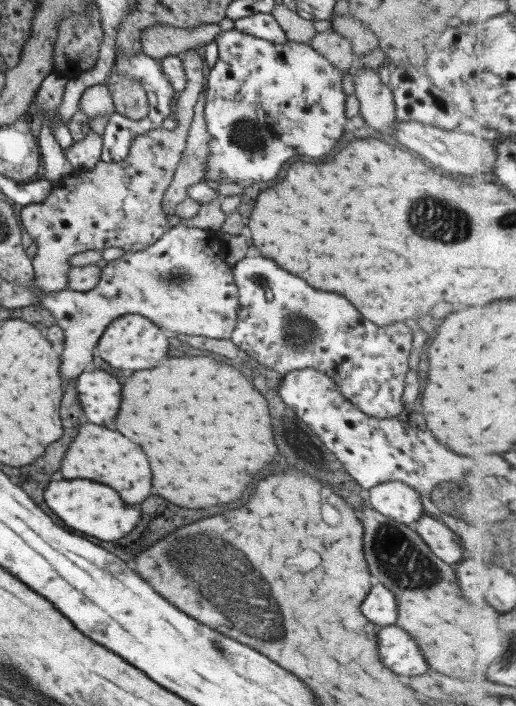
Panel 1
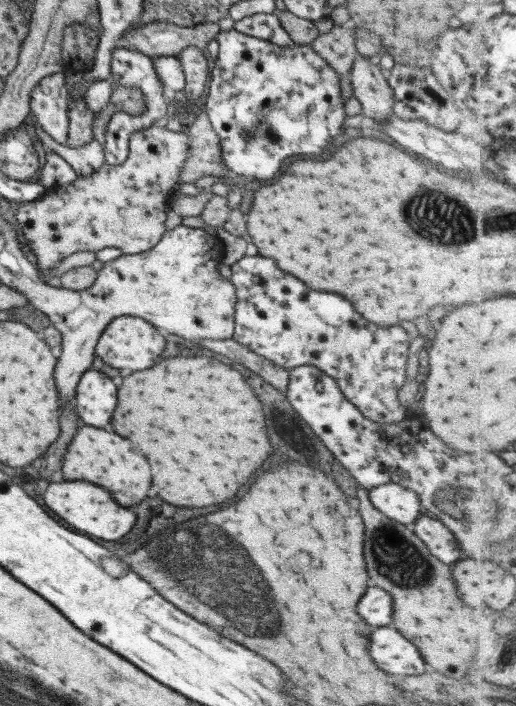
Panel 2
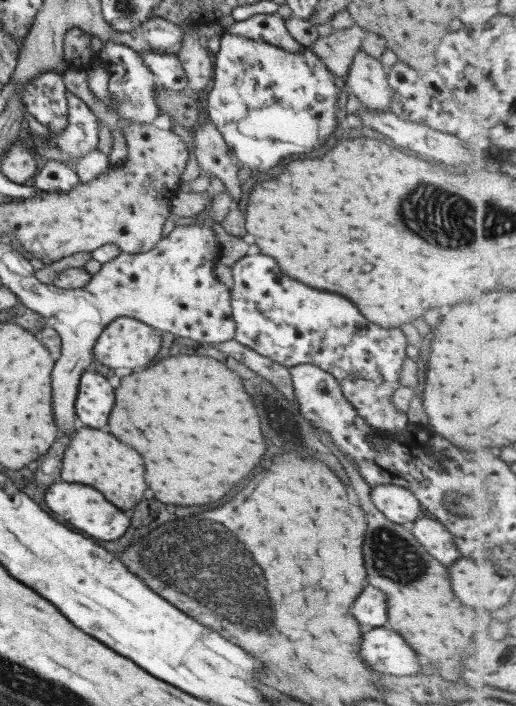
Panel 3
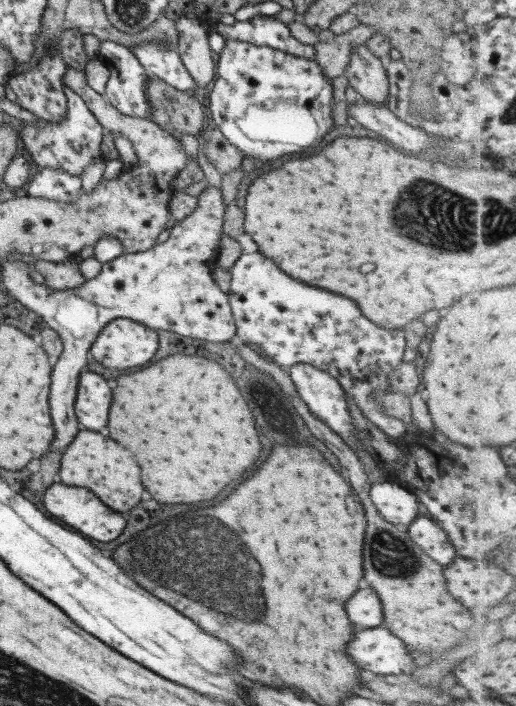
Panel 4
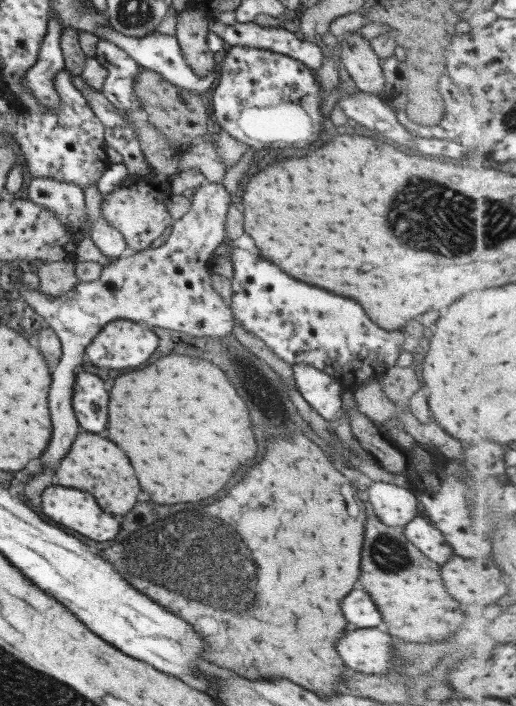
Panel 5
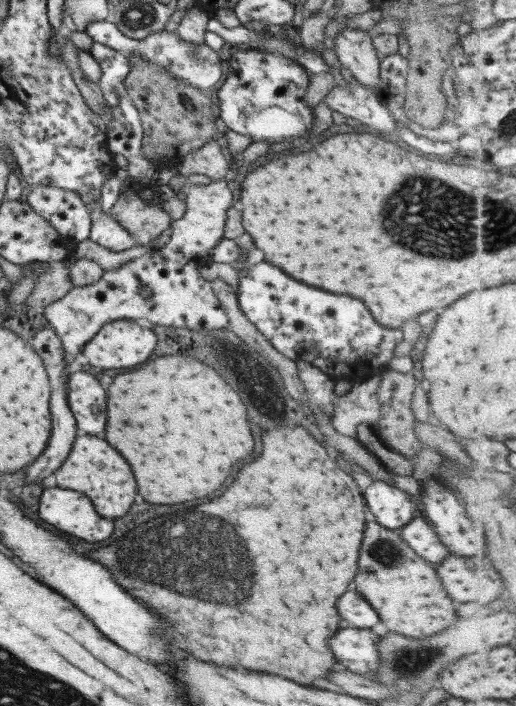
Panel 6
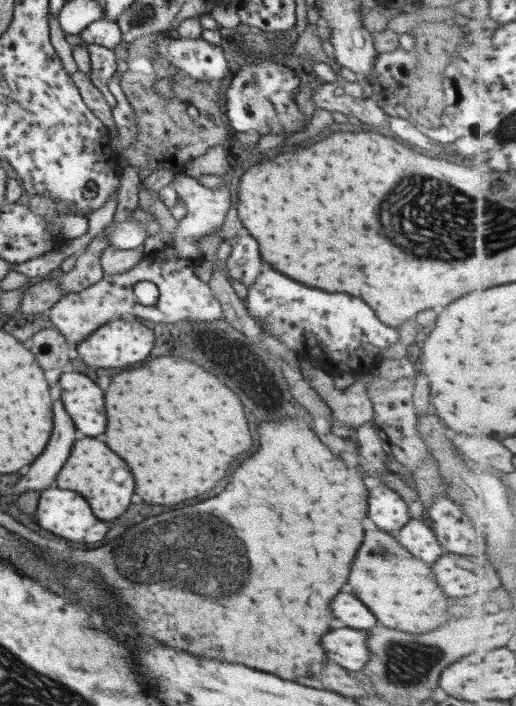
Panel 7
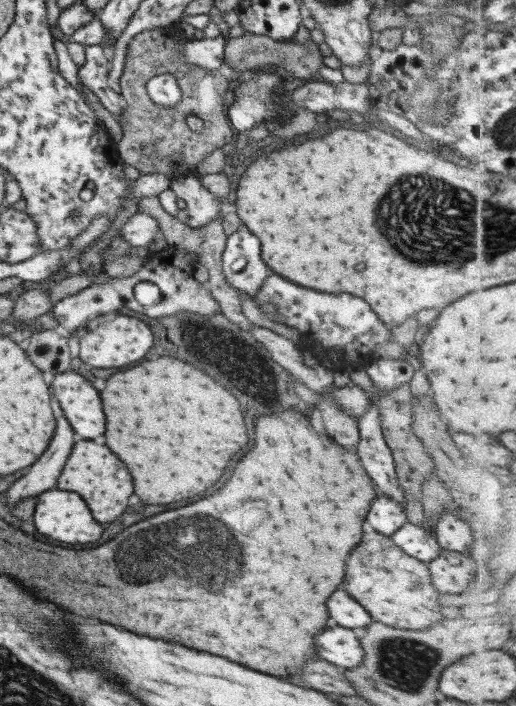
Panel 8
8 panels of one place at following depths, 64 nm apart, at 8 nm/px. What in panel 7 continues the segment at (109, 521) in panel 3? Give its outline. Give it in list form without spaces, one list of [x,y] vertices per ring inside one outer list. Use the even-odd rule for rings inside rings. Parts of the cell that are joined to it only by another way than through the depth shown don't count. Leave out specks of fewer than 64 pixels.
[[[59,488],[43,490],[41,496],[39,496],[35,516],[40,527],[55,532],[55,534],[59,534],[59,536],[63,536],[67,540],[75,540],[75,542],[97,542],[107,532],[107,524],[97,520],[91,514],[89,504],[77,492],[71,492],[71,490],[59,490]]]

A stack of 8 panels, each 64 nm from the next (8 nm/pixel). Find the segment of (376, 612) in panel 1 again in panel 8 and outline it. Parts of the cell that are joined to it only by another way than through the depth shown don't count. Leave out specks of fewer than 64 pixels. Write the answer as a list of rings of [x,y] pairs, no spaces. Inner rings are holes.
[[[341,590],[329,596],[327,612],[343,628],[365,628],[367,624],[371,624],[371,618],[367,616],[367,612]]]

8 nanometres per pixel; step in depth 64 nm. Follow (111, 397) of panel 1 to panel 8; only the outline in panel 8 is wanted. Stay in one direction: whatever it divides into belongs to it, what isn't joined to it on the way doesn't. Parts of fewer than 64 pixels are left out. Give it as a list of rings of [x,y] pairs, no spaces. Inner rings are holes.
[[[73,370],[57,373],[51,382],[53,396],[63,410],[73,432],[85,440],[103,434],[103,412],[99,402],[99,392]]]

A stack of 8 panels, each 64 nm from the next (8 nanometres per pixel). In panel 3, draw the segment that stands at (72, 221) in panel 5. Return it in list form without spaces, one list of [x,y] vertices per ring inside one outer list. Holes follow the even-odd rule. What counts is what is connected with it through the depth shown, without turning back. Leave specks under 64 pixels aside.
[[[49,159],[33,178],[33,187],[41,193],[57,193],[69,191],[79,184],[75,171],[61,161]]]

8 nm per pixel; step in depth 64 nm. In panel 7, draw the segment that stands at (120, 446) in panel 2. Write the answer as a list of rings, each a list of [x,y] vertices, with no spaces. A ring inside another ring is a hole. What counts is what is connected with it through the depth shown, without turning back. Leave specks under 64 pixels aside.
[[[95,438],[75,440],[71,454],[69,454],[67,462],[63,464],[63,468],[59,470],[55,482],[57,482],[57,488],[79,492],[89,502],[93,514],[101,520],[111,520],[111,518],[121,516],[127,510],[127,506],[131,504],[133,478],[131,478],[127,466],[123,464],[123,460],[117,454],[113,454],[103,442],[99,442]]]

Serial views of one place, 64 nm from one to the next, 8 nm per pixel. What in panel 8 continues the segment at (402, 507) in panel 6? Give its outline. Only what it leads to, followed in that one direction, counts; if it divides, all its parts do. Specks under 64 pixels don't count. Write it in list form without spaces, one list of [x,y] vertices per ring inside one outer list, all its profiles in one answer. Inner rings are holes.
[[[377,492],[375,500],[371,500],[365,520],[373,530],[388,537],[406,523],[402,506],[381,492]]]

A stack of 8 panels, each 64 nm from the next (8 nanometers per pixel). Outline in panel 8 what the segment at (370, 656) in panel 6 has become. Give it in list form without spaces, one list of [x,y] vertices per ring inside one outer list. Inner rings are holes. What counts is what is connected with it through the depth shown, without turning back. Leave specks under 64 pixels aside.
[[[341,626],[327,628],[315,636],[319,658],[341,668],[355,668],[363,662],[363,649],[357,636]]]

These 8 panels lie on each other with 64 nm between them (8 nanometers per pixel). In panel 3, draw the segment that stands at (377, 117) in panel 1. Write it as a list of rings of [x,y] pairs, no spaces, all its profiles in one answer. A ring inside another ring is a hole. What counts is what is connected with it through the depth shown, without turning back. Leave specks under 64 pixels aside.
[[[363,50],[355,52],[351,64],[349,65],[346,75],[346,85],[349,86],[351,94],[353,94],[367,110],[375,112],[383,112],[388,110],[391,102],[391,87],[389,87],[386,79],[386,69],[380,64],[379,59],[367,56]]]

